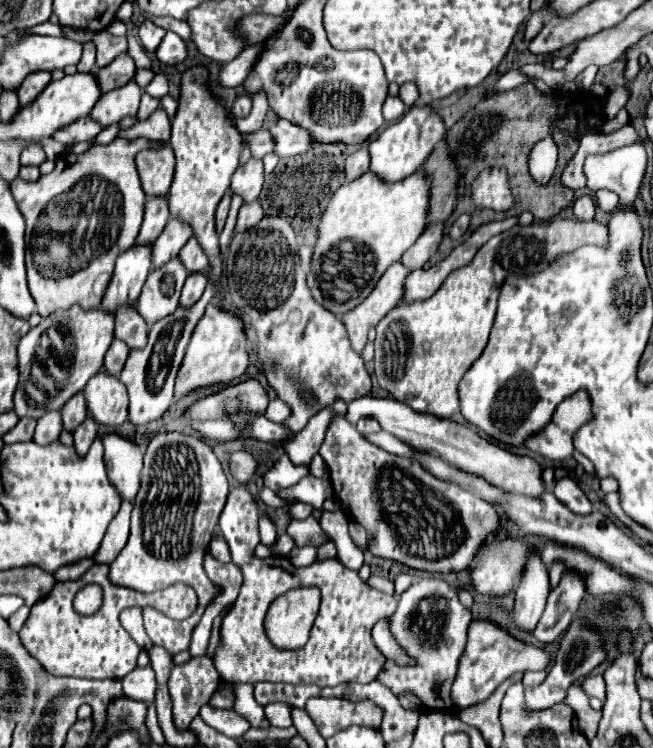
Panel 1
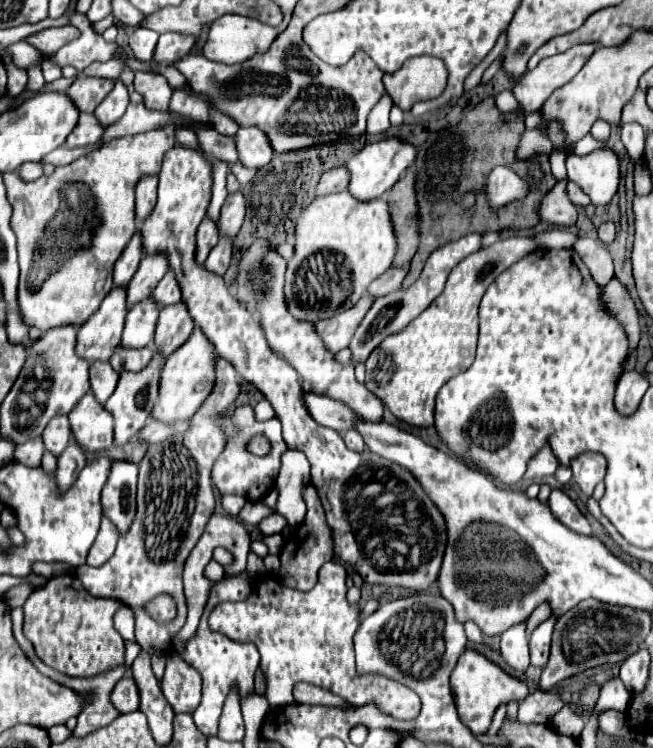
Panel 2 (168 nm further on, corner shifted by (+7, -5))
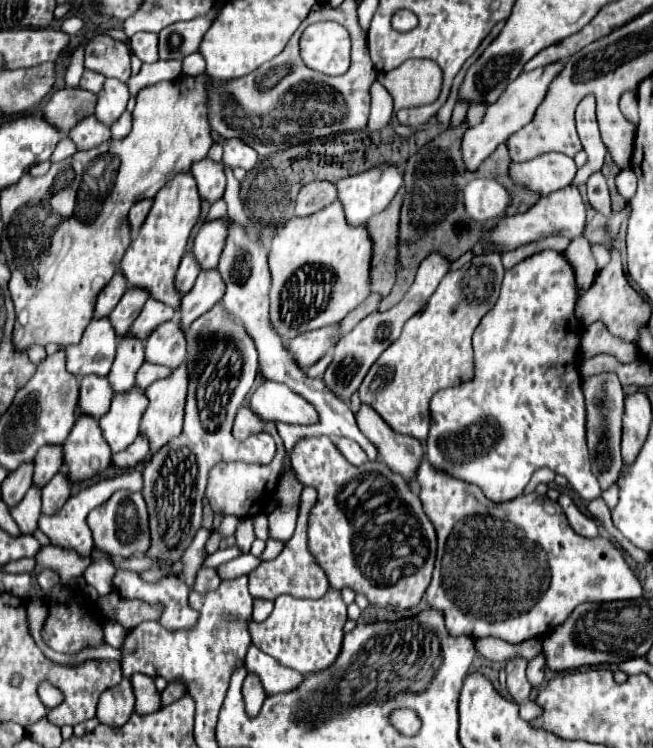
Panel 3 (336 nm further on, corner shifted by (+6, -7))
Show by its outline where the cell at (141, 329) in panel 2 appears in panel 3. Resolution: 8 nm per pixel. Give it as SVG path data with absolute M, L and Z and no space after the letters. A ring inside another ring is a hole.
M126 333L118 341L116 359L108 375L114 393L122 393L134 387L134 375L142 363L144 363L144 341L138 337L134 339L132 333Z

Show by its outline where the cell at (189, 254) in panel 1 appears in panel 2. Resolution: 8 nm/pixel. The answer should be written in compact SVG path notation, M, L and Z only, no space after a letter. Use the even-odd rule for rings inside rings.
M167 271L167 275L161 279L161 283L155 287L153 291L153 301L157 301L159 305L173 305L173 303L179 303L181 301L181 289L173 277L173 273Z

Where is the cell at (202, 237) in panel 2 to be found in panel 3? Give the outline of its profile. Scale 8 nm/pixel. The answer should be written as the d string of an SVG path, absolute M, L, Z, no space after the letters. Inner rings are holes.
M190 249L184 255L184 259L182 259L180 267L178 267L178 273L176 273L176 289L180 293L188 293L192 289L196 277L198 277L198 273L200 273L200 263L196 261L196 257L194 257L194 253Z

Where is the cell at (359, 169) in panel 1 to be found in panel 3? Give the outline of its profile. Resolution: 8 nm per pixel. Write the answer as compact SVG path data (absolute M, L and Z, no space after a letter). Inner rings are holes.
M312 181L308 185L304 185L298 193L298 201L296 201L296 215L298 217L306 217L312 215L314 211L320 211L322 207L326 207L326 203L332 203L338 197L336 185L330 181Z

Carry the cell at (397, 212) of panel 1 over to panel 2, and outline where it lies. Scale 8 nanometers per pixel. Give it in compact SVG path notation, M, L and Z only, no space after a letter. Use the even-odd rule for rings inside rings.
M349 191L317 197L295 223L295 253L287 261L285 301L299 321L329 319L351 309L369 283L391 267L397 241L385 199L361 203Z

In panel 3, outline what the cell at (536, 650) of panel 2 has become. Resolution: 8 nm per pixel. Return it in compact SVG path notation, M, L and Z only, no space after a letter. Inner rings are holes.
M540 651L534 659L528 661L528 679L532 683L532 687L538 687L544 683L544 667L546 667L546 655L544 651Z

